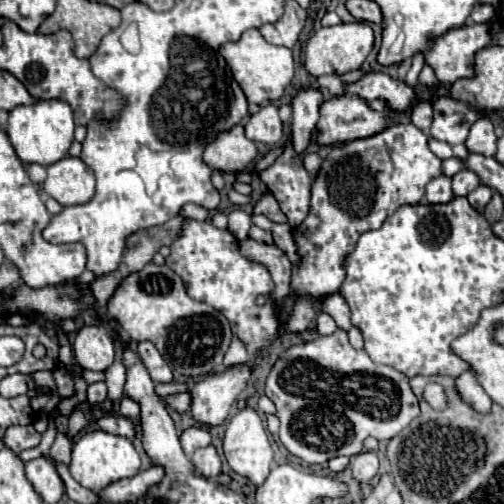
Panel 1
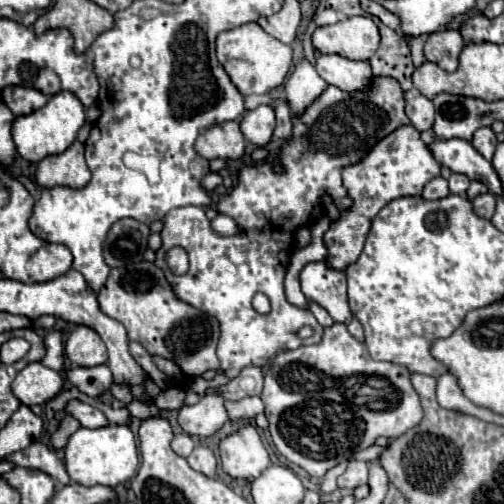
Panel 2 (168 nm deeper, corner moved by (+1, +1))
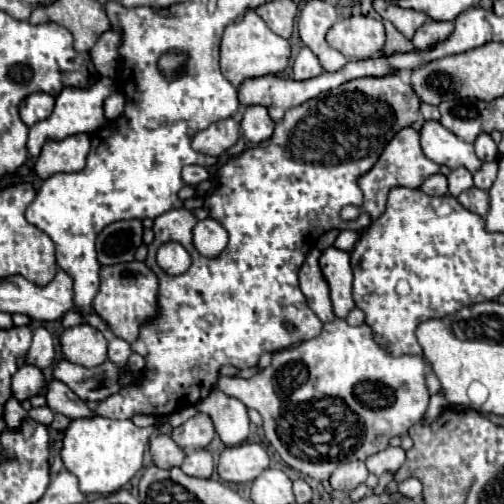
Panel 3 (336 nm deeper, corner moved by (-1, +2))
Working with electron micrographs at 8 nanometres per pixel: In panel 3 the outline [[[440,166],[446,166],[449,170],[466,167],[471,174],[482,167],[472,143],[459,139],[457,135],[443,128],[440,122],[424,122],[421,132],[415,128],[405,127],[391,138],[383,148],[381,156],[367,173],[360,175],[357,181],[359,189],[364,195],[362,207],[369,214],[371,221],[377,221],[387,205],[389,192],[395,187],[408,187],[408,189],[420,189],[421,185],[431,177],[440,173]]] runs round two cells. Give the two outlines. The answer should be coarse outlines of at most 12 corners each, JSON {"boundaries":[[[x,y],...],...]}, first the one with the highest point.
{"boundaries":[[[440,122],[420,132],[423,154],[449,170],[482,167],[472,143]],[[405,127],[375,165],[359,176],[372,222],[395,187],[420,189],[440,165],[421,150],[420,132]]]}

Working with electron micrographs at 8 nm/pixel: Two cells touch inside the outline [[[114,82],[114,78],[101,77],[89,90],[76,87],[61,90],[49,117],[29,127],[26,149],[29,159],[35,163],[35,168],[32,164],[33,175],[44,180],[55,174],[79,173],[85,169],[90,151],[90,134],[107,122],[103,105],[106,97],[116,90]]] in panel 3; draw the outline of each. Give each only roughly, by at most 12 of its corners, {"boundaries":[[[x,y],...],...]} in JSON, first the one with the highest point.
{"boundaries":[[[101,77],[89,90],[66,87],[49,117],[29,127],[29,159],[49,140],[92,134],[116,90]],[[90,134],[49,140],[32,173],[49,179],[85,169]]]}

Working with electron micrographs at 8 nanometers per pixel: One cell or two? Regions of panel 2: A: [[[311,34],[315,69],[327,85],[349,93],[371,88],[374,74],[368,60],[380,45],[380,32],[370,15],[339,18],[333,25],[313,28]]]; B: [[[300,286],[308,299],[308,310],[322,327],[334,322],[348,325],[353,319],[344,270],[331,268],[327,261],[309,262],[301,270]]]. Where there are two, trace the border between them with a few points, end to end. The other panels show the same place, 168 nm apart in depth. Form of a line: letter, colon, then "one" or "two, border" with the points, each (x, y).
A: two, border (314, 49), (322, 53), (338, 53), (350, 59), (367, 61)
B: two, border (308, 300), (311, 299), (318, 303), (334, 321)

